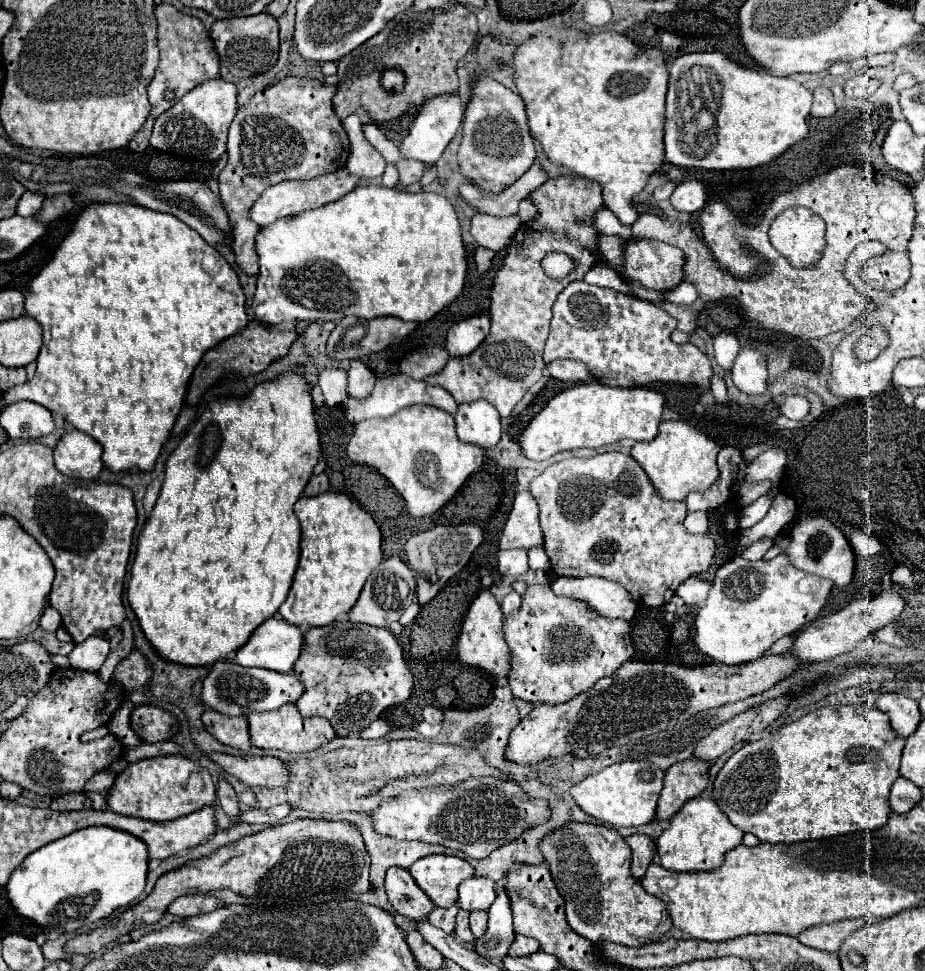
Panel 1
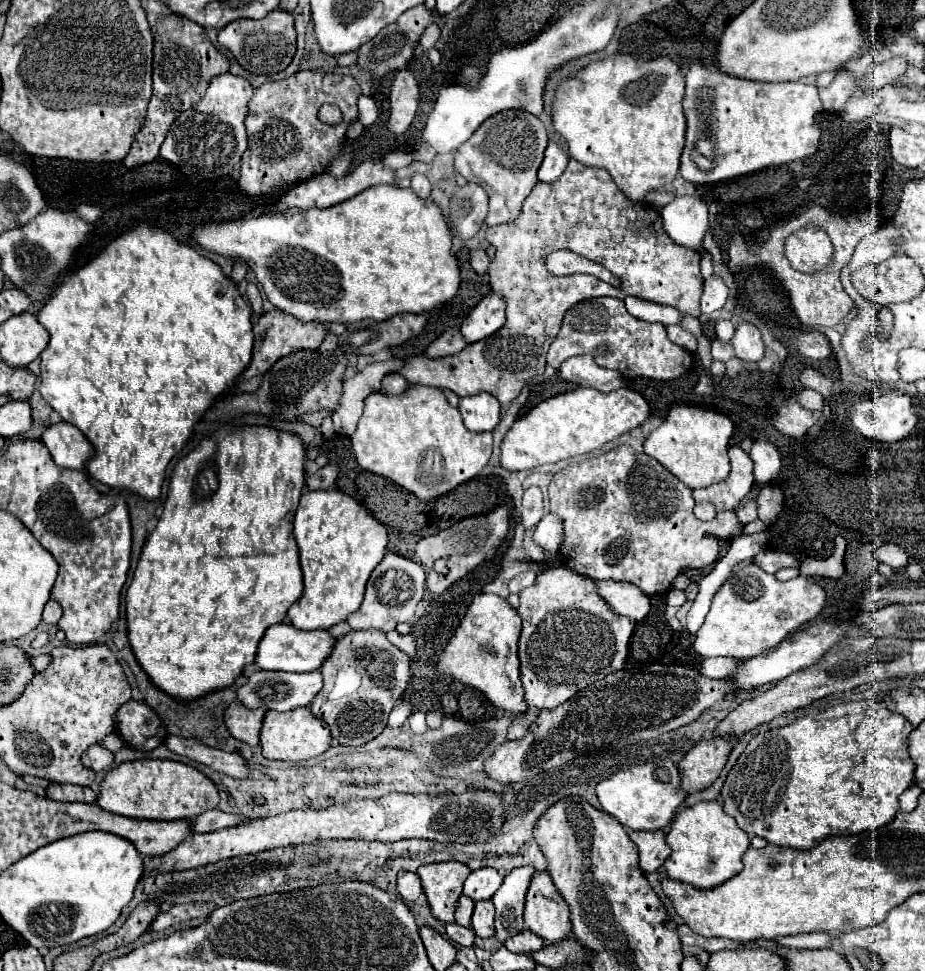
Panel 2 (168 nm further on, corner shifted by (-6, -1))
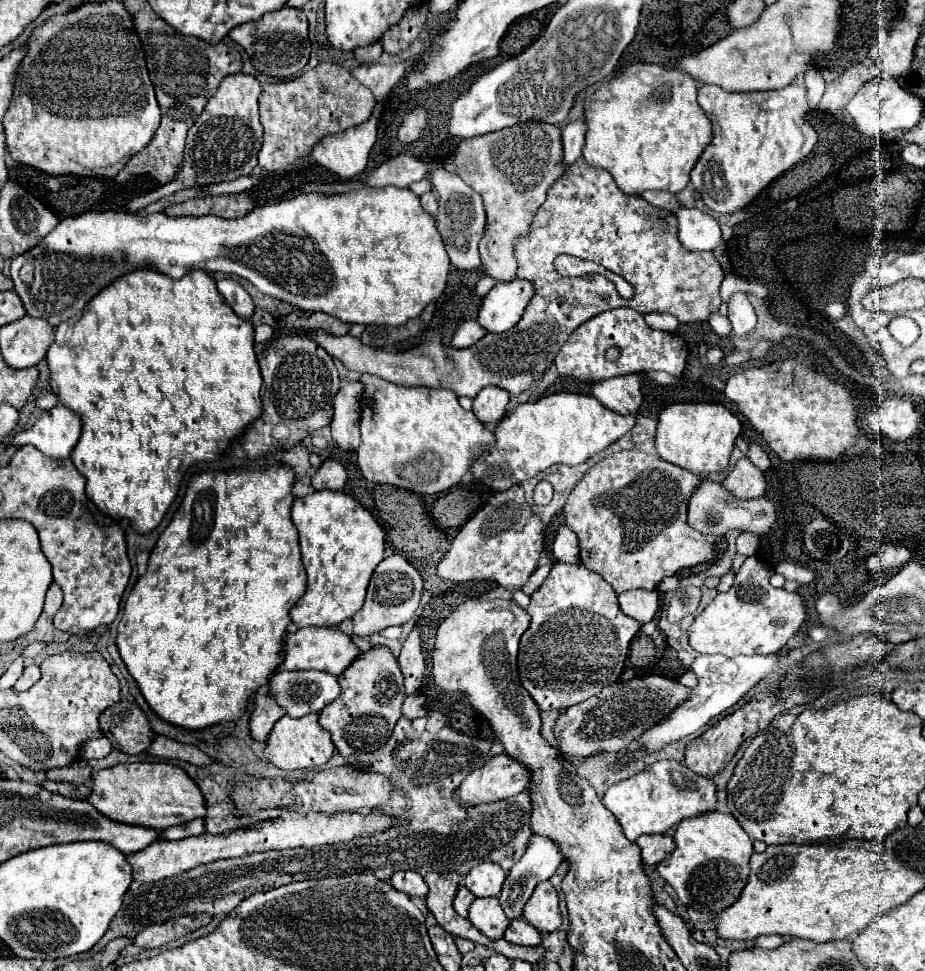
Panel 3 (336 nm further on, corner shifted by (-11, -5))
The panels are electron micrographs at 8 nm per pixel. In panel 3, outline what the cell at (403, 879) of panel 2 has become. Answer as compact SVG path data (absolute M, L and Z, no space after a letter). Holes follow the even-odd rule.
M399 872L399 874L393 874L391 876L391 884L395 890L399 892L405 892L409 896L419 896L419 898L425 898L427 896L427 884L425 880L417 874L417 872Z

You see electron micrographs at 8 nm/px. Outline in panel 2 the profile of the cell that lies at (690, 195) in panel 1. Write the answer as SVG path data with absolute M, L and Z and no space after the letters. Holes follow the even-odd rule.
M680 196L662 208L664 230L678 246L698 250L710 228L708 208L702 200Z

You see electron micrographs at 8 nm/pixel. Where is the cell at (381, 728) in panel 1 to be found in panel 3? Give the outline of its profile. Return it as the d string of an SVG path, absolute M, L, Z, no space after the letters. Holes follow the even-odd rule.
M413 694L413 696L407 696L405 702L403 702L403 716L413 720L413 718L419 718L419 716L425 716L427 710L425 710L425 698L421 694Z

